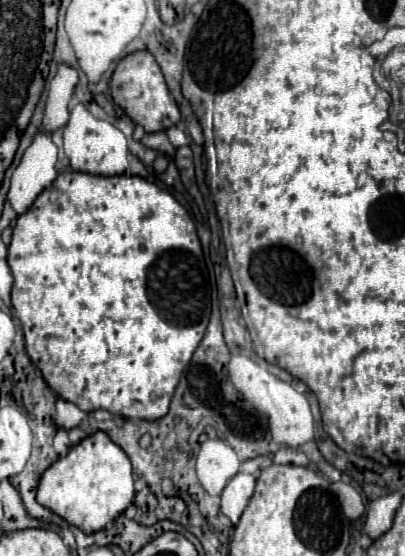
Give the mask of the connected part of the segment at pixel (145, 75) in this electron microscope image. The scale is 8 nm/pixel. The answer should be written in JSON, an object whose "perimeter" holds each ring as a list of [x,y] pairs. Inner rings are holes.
{"perimeter":[[[137,51],[121,59],[117,65],[113,77],[111,77],[111,89],[115,103],[129,115],[129,119],[135,125],[141,125],[147,133],[157,133],[157,131],[167,131],[169,127],[177,125],[181,115],[175,99],[171,97],[163,73],[155,61],[155,57],[149,51]]]}

